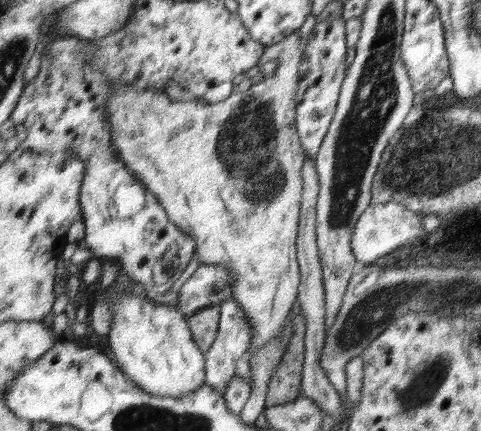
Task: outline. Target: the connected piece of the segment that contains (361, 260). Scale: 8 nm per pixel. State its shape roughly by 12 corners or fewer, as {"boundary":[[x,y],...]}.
{"boundary":[[372,204],[351,247],[359,267],[422,244],[423,222],[403,204]]}

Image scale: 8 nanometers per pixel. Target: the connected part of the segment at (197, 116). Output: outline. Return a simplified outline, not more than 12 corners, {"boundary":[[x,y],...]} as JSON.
{"boundary":[[298,31],[220,104],[118,86],[116,149],[253,337],[298,296]]}

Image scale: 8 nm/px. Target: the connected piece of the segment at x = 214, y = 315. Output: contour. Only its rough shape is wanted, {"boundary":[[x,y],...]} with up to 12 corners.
{"boundary":[[222,305],[188,318],[206,354],[219,338]]}

